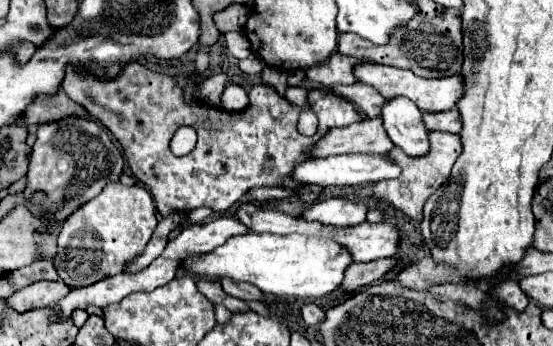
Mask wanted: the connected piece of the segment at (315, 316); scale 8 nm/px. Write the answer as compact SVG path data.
M308 302L300 308L300 312L302 312L302 320L306 326L314 326L314 324L320 324L324 320L324 310L318 308L316 304Z

